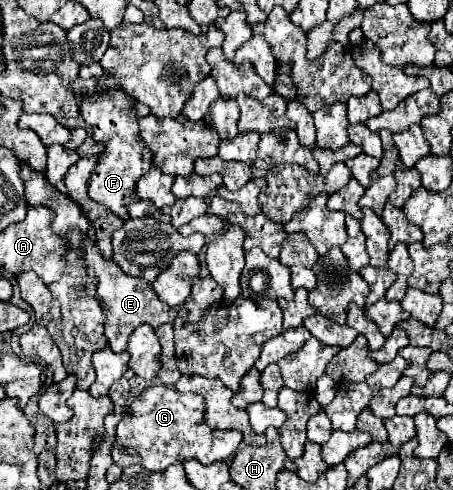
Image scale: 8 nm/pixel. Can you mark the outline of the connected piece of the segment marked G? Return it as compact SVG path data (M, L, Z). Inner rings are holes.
M151 386L137 396L121 422L117 424L117 440L113 446L113 460L117 466L127 468L133 464L145 470L167 470L175 462L195 458L203 464L227 460L241 444L239 430L213 430L203 418L203 398L197 394L179 394L169 386Z

